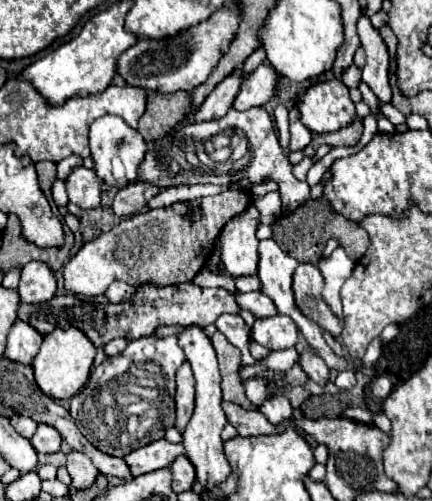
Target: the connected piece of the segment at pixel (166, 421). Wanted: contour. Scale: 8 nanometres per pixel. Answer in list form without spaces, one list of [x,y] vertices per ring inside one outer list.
[[[144,336],[138,340],[130,340],[126,350],[118,356],[106,358],[100,366],[96,366],[90,374],[90,380],[82,394],[70,398],[70,414],[76,420],[80,432],[94,444],[98,450],[110,456],[124,458],[132,450],[156,442],[164,436],[168,428],[174,426],[174,392],[176,392],[176,370],[186,362],[184,352],[178,346],[178,336]]]

